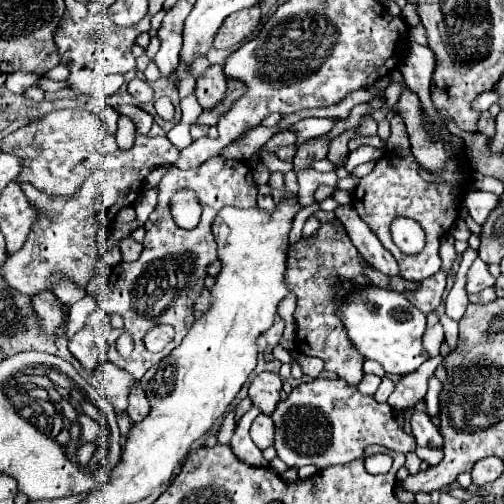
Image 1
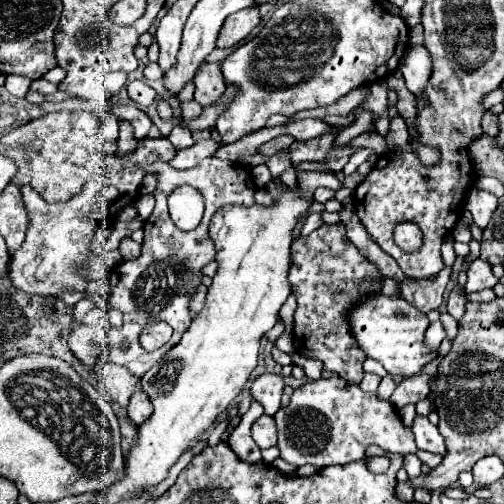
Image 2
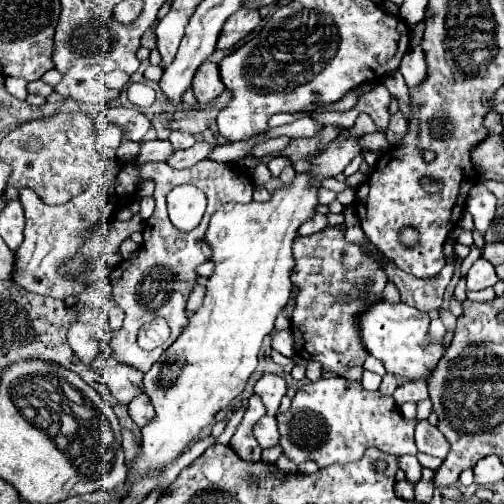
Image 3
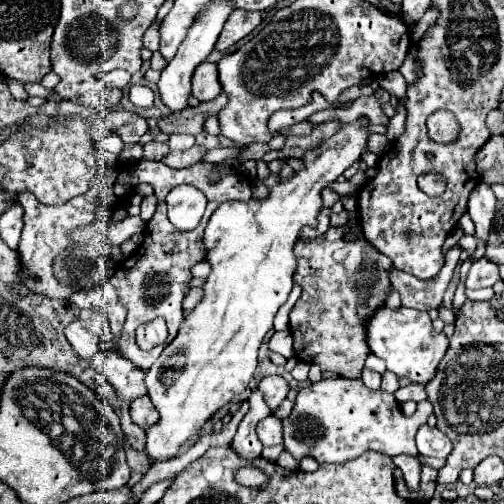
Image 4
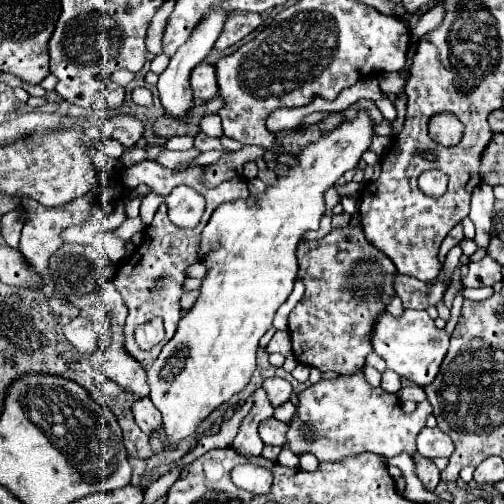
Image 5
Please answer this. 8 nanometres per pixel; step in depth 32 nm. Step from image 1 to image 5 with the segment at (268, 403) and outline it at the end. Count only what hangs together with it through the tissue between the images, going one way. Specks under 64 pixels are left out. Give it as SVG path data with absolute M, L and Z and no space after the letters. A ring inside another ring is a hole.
M278 376L266 378L266 380L262 382L262 388L266 390L268 400L272 402L274 408L278 408L282 402L286 402L286 400L290 398L290 394L292 394L290 382L286 382L284 378L278 378Z

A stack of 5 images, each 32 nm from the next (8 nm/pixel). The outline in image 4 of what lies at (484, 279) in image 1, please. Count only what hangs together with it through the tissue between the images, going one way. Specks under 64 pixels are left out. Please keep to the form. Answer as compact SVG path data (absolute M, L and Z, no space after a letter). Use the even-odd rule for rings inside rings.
M480 258L472 264L468 278L466 278L466 288L478 290L478 288L486 288L486 286L494 286L500 280L498 276L498 266L492 264L486 258Z

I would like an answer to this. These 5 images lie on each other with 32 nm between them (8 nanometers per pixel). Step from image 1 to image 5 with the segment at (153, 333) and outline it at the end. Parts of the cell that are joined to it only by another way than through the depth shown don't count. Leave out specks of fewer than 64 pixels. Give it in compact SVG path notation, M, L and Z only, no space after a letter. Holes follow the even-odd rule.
M154 318L154 320L150 320L150 322L146 322L146 324L142 324L142 326L136 328L136 342L138 342L140 348L150 350L150 348L154 348L158 342L164 340L164 334L166 334L166 332L164 332L162 320L160 320L160 318Z

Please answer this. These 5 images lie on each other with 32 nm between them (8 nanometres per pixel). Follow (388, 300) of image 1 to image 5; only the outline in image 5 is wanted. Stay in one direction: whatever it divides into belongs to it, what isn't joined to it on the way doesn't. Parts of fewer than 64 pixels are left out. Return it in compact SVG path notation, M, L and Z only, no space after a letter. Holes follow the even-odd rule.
M388 310L378 314L372 326L372 350L384 358L390 370L408 378L418 386L426 386L436 378L440 362L448 350L448 334L434 326L426 310L404 310L402 316L392 316Z

